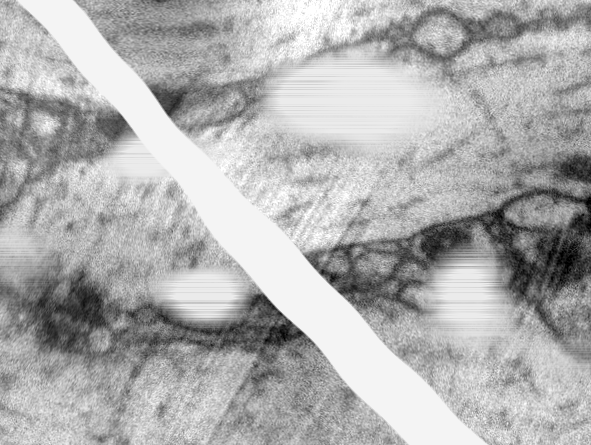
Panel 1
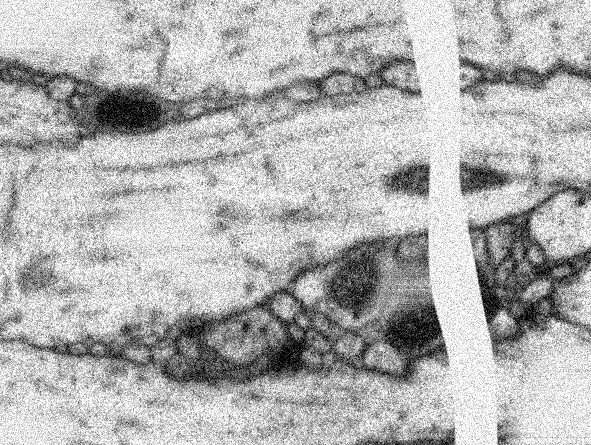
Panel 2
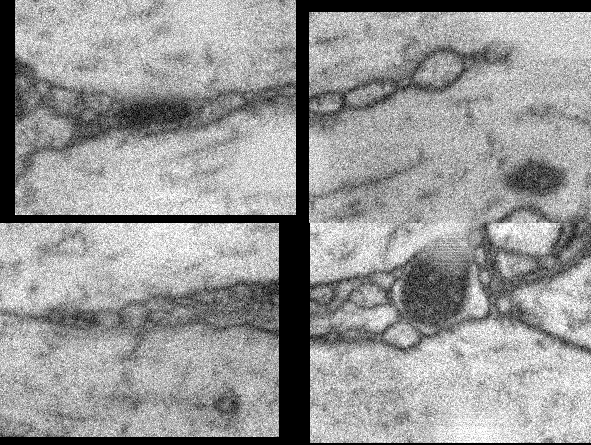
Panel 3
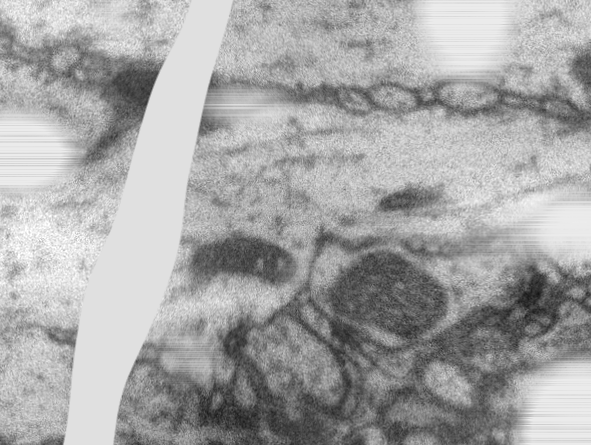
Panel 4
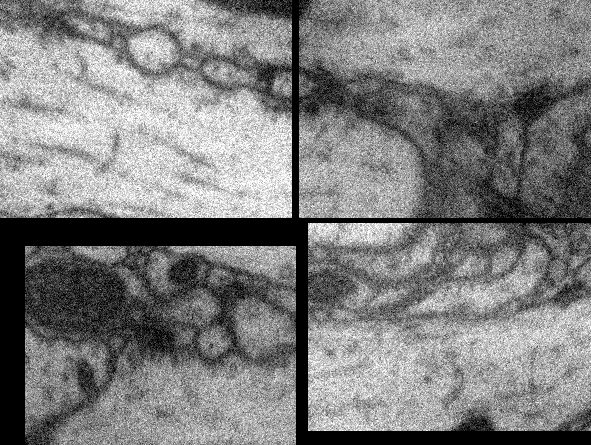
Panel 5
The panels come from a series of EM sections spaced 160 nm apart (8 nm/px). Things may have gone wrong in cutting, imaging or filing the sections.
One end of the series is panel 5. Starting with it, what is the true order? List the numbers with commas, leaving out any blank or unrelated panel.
5, 1, 3, 2, 4

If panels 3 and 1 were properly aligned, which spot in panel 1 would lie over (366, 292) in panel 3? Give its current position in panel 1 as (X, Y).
(374, 258)

